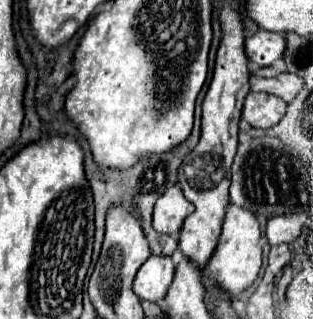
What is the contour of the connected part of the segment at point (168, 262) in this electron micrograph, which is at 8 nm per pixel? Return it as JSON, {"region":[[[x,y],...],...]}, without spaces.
{"region":[[[150,256],[138,270],[134,278],[134,294],[140,300],[148,302],[160,302],[166,296],[166,288],[170,286],[170,280],[174,278],[174,262],[168,256]]]}

